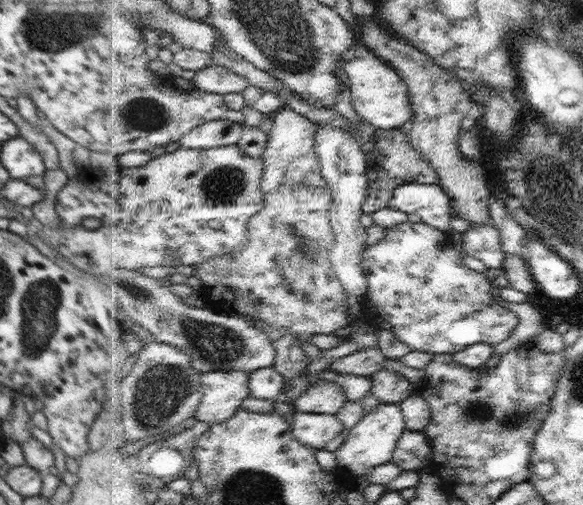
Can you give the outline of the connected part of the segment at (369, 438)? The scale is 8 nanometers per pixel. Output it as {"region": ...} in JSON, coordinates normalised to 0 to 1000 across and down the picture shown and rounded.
{"region":[[[657,796],[647,810],[628,818],[612,846],[600,851],[592,877],[578,891],[581,907],[578,927],[593,929],[593,937],[605,943],[623,945],[642,925],[671,915],[695,853],[698,853],[698,826],[688,800]]]}

